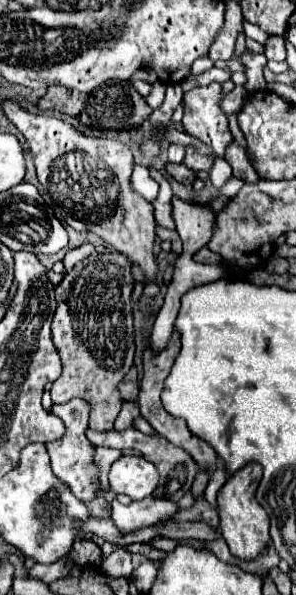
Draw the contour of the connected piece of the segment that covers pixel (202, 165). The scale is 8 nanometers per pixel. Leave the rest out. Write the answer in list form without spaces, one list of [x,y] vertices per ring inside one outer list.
[[[188,148],[188,150],[186,150],[186,158],[184,158],[184,166],[188,166],[188,168],[194,170],[194,172],[202,172],[202,170],[208,172],[210,166],[212,166],[212,160],[206,158],[206,156],[200,156],[196,150]]]

